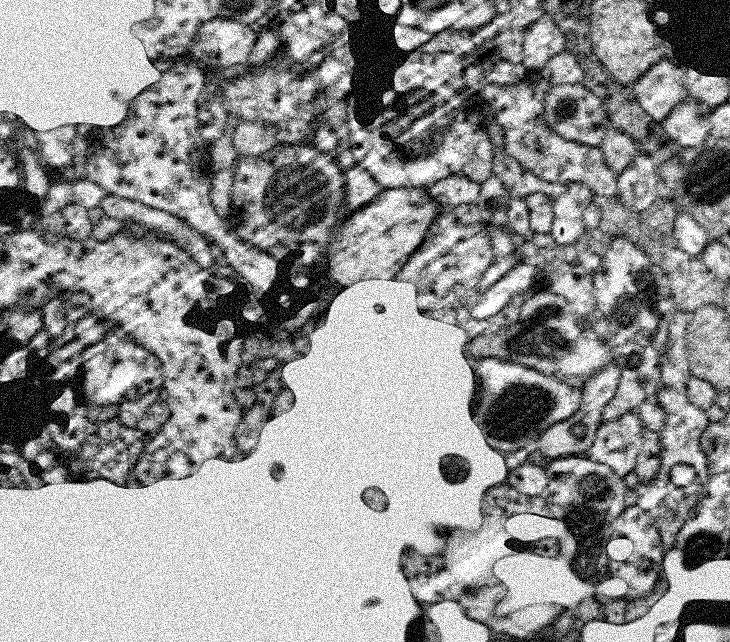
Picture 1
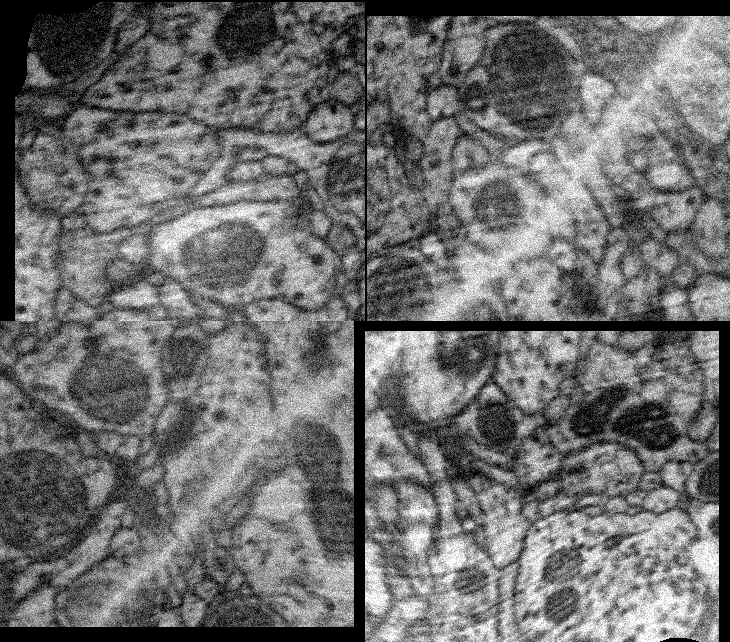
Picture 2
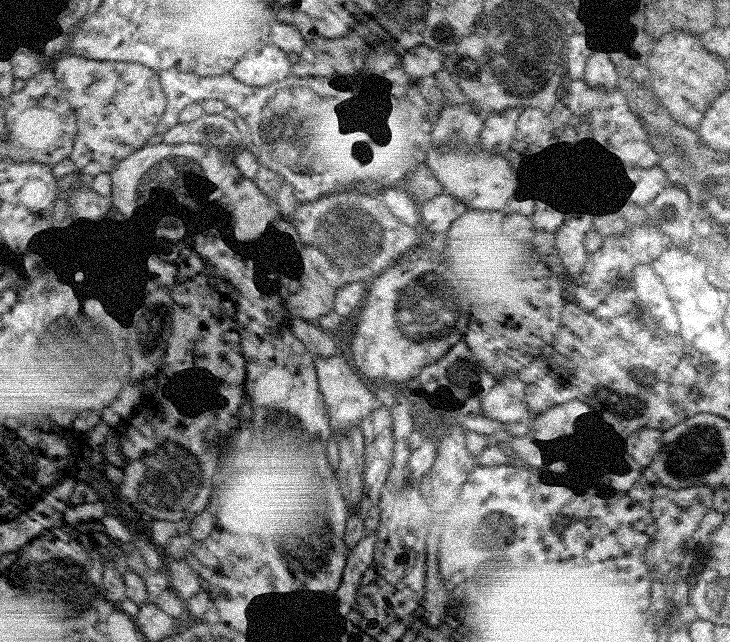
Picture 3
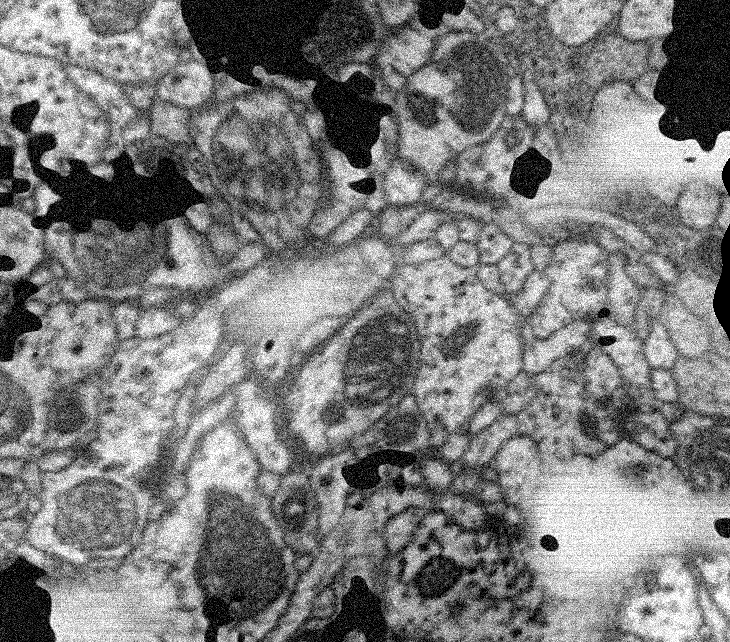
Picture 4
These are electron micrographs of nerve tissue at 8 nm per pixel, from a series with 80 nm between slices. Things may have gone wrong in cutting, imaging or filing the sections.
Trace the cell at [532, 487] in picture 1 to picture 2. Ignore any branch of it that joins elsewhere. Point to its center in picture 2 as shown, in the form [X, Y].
[664, 499]

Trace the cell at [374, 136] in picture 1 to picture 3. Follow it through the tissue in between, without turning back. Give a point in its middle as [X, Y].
[483, 180]

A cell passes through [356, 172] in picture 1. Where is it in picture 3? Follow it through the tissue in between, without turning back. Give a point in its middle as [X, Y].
[437, 215]

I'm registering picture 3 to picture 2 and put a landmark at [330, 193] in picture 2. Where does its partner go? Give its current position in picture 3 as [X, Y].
[263, 138]

